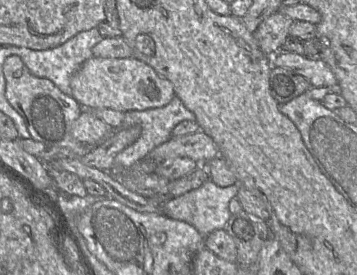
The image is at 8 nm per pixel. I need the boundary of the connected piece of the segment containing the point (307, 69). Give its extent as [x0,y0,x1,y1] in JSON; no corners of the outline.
[271,51,337,87]

